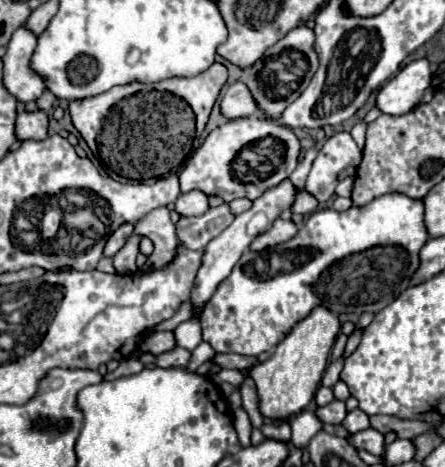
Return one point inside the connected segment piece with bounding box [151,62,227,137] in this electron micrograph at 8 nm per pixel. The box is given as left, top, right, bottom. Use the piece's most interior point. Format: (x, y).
(200, 92)

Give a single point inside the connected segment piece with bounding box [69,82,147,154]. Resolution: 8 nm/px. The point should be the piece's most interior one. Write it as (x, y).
(87, 114)

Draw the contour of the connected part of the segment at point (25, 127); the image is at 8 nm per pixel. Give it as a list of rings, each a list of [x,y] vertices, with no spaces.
[[[41,110],[21,112],[17,116],[17,138],[19,140],[43,140],[47,138],[49,118]]]

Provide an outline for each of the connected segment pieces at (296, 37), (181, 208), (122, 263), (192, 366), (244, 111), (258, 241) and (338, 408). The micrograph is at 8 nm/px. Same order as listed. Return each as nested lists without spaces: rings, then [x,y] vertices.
[[[301,24],[301,26],[293,28],[287,36],[283,36],[277,44],[273,44],[273,46],[269,48],[269,52],[265,52],[265,56],[267,56],[267,58],[269,58],[269,56],[275,56],[275,54],[279,56],[285,48],[289,48],[289,50],[299,50],[299,52],[305,56],[305,62],[311,64],[311,68],[313,68],[313,66],[317,64],[315,60],[319,60],[315,48],[313,48],[313,40],[315,40],[313,30],[307,28],[305,24]]]
[[[193,190],[193,192],[181,194],[177,198],[175,210],[179,216],[201,216],[209,210],[209,202],[207,202],[207,196],[203,192]]]
[[[131,236],[127,244],[113,256],[113,266],[119,274],[133,274],[137,270],[135,258],[139,254],[139,242],[141,242],[141,236]]]
[[[201,342],[193,352],[191,352],[191,362],[189,362],[189,370],[197,370],[201,364],[205,364],[205,362],[209,362],[213,356],[215,356],[217,352],[209,346],[209,344],[205,344],[205,342]]]
[[[237,80],[227,88],[221,100],[221,112],[229,120],[259,114],[259,108],[257,104],[253,104],[253,96],[249,96],[249,88],[245,88],[245,82]]]
[[[277,218],[273,228],[263,232],[261,236],[257,236],[253,242],[251,242],[251,250],[259,252],[259,250],[265,250],[269,246],[277,246],[285,240],[291,240],[293,236],[297,234],[297,226],[293,224],[293,220],[283,220],[283,218]]]
[[[333,400],[331,404],[323,406],[323,408],[317,408],[317,416],[321,422],[327,422],[327,424],[343,424],[345,420],[345,402],[341,400]]]

